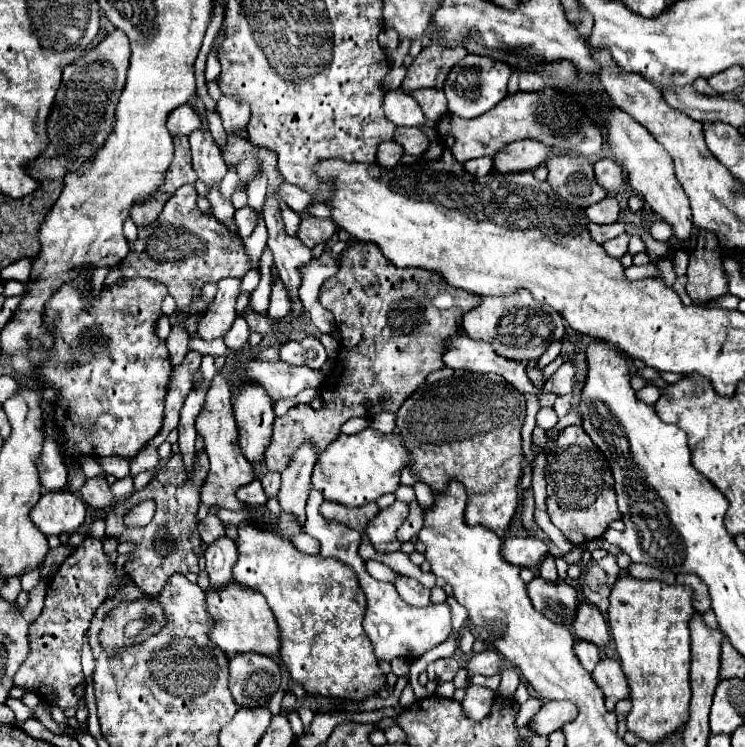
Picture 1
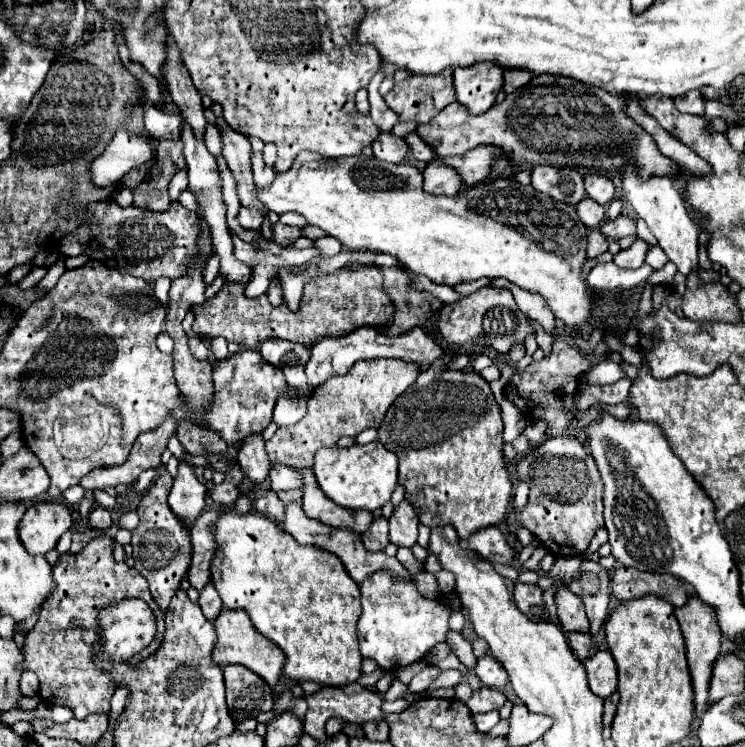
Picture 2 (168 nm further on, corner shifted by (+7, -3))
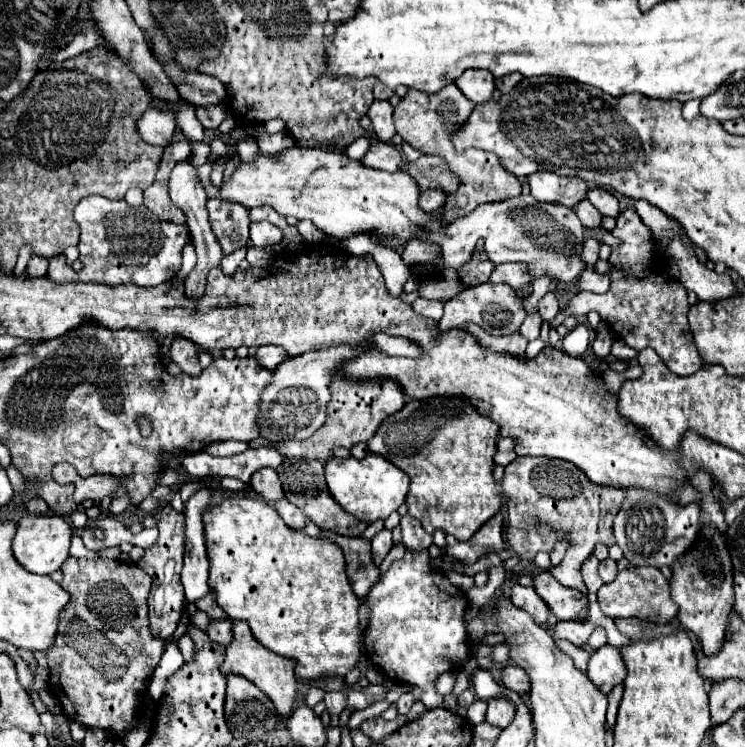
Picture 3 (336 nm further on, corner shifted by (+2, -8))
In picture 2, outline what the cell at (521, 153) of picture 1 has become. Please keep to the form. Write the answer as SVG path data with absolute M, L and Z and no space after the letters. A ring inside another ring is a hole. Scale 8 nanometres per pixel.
M480 146L480 148L474 148L472 152L466 152L464 156L438 158L438 162L444 166L450 166L450 168L456 168L456 172L460 172L460 176L464 180L464 186L476 186L486 180L488 172L490 172L490 164L498 156L508 158L508 154L500 148Z

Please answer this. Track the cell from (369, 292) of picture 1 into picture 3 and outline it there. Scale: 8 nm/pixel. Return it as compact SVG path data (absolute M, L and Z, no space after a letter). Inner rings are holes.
M345 377L333 379L331 385L331 401L327 403L327 421L323 423L321 429L317 429L311 439L305 441L283 441L277 445L277 453L283 457L297 457L297 459L315 459L325 463L335 447L347 447L351 449L353 445L361 441L369 441L381 421L393 413L397 413L405 401L407 395L397 385L393 379L375 379L375 381L351 381Z

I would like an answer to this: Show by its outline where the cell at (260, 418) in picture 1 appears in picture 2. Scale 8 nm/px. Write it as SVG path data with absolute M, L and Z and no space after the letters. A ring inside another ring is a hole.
M260 434L248 436L244 446L238 450L238 466L254 484L264 484L270 472L270 460L264 450L264 440Z

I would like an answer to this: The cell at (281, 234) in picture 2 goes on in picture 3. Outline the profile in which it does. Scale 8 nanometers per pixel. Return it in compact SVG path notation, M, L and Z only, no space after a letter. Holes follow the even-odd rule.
M269 221L251 223L251 241L255 247L271 247L283 241L283 231Z

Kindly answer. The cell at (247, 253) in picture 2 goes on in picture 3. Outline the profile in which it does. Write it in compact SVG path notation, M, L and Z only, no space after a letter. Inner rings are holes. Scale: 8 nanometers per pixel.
M209 199L207 211L211 219L211 227L221 243L225 255L233 253L237 247L247 247L249 243L249 213L243 205L225 201L225 199Z

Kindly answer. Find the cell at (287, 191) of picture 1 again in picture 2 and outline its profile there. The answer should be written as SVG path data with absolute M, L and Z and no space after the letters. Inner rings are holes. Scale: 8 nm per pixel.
M252 150L250 152L250 162L252 162L252 172L254 172L254 182L258 186L270 186L272 180L274 180L274 176L276 176L276 172L274 172L274 168L270 168L270 166L264 164L262 152L254 152Z

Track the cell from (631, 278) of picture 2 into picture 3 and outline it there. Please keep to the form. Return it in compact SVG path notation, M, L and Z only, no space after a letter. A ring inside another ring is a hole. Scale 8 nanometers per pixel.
M583 271L579 277L579 289L581 291L591 291L591 293L607 293L611 281L609 275L601 275L601 273L593 273L593 271Z

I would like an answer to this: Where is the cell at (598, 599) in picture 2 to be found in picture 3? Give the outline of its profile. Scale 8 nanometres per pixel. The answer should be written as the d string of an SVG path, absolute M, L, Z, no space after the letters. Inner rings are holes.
M597 627L597 629L591 633L589 641L587 641L587 645L589 645L591 649L599 649L599 647L603 647L605 643L607 643L607 633L605 633L603 627Z

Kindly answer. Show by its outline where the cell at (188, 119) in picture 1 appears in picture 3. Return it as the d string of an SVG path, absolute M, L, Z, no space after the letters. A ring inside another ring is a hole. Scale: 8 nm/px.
M149 107L143 113L141 123L137 125L143 141L149 141L151 145L161 145L161 147L167 147L173 143L173 135L175 135L173 117L169 117L169 113L163 113L163 109Z

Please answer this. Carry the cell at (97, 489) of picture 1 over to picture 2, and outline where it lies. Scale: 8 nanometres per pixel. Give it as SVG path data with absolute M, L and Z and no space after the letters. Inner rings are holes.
M94 508L88 516L88 528L92 530L108 530L112 528L112 516L110 516L110 510L106 508Z

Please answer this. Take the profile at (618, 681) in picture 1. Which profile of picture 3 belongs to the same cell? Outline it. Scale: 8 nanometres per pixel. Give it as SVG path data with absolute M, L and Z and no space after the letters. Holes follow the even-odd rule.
M603 645L601 649L597 649L591 659L589 659L589 667L587 667L587 677L593 681L593 685L601 691L601 693L609 693L615 685L625 681L625 665L621 659L621 653L617 647L613 645Z

